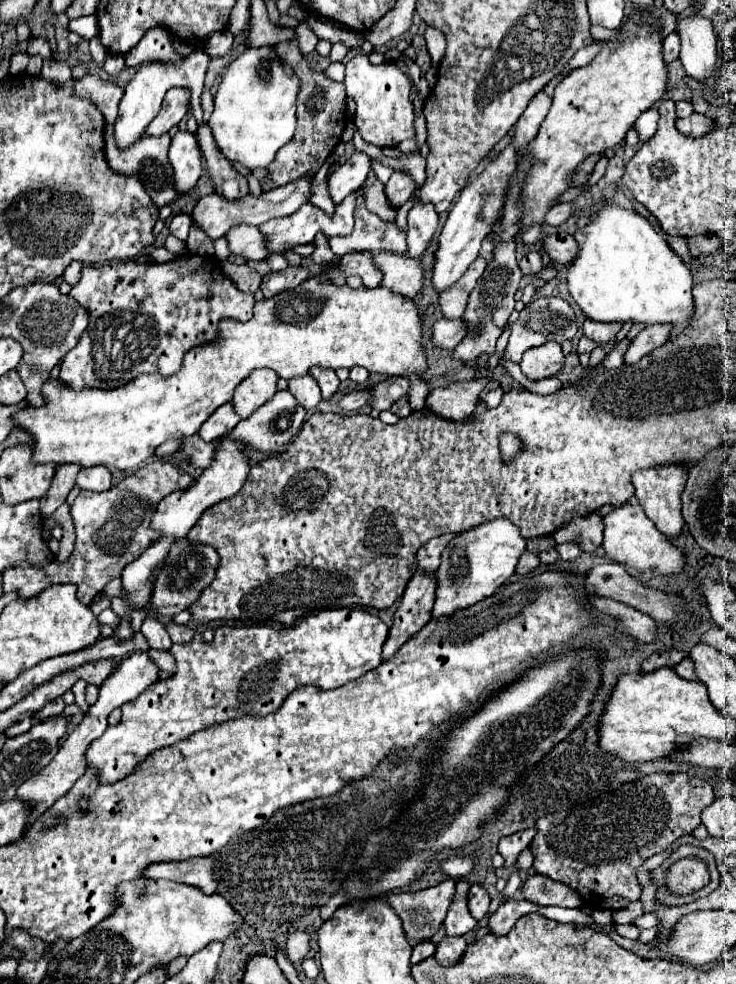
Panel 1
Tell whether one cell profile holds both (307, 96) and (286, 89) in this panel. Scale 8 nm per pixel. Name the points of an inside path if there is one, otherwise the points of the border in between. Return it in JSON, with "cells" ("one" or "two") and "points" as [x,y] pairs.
{"cells":"two","points":[[283,146],[286,146],[286,143],[292,140],[297,127],[299,79],[294,70],[288,67],[282,60],[279,60],[275,52],[271,51]]}

